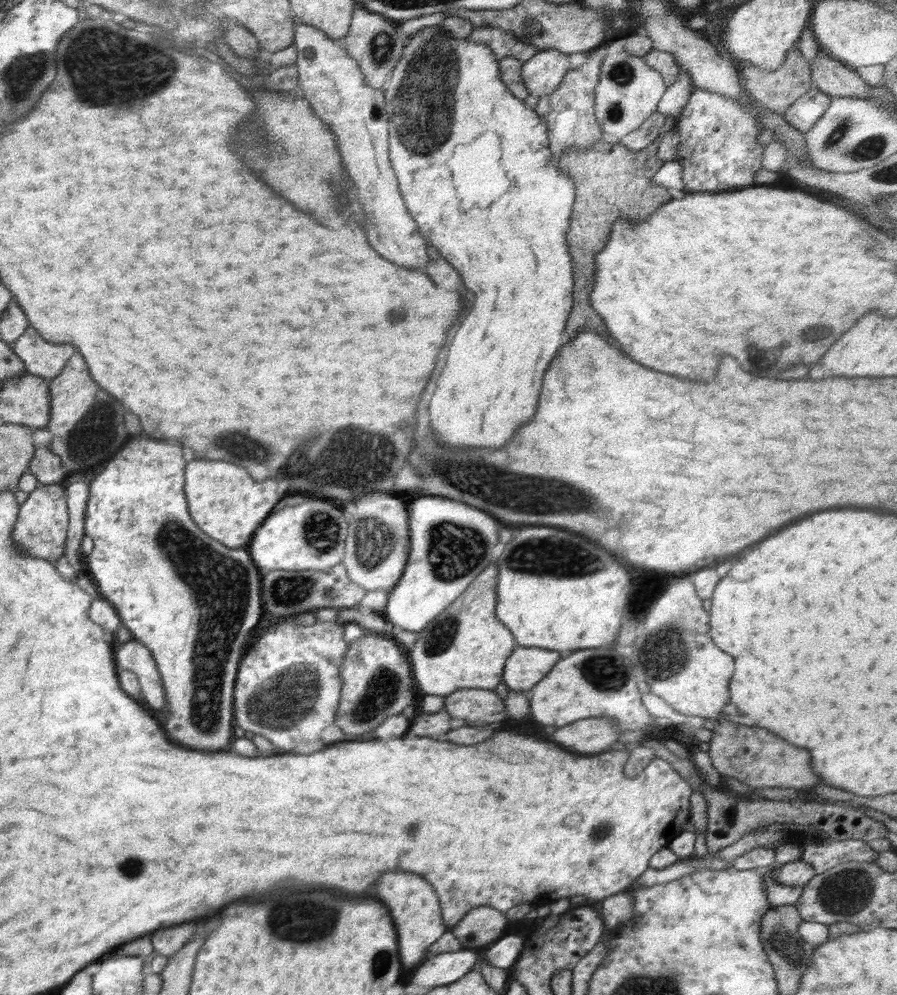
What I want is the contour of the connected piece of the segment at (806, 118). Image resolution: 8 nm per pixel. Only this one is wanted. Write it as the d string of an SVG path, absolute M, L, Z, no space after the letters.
M815 85L793 102L781 115L796 130L805 133L826 112L831 96L818 90Z

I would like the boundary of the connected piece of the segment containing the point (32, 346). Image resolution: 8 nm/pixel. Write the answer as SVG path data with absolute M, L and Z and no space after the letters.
M31 325L11 345L14 354L24 361L25 372L49 380L61 374L75 353L68 343L46 341Z

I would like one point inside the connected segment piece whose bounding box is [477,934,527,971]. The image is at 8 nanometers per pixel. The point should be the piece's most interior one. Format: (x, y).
(503, 953)

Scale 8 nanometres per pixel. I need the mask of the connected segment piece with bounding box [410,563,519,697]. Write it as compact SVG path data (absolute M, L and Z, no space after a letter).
M496 563L490 564L482 571L469 587L462 592L453 603L450 603L437 617L426 624L426 628L418 631L418 639L410 652L412 668L417 686L426 695L448 696L462 689L494 690L502 682L503 668L512 651L519 646L514 636L502 622L496 618L497 605L497 568Z

